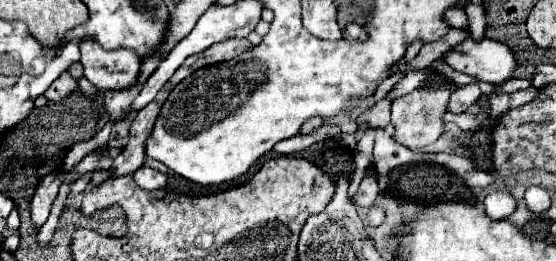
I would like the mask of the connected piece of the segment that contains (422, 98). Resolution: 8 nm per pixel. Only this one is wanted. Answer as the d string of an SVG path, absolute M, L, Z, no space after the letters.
M445 78L445 82L429 82L405 96L399 96L397 100L393 100L391 104L391 124L395 128L393 132L393 138L395 142L415 150L415 148L425 148L429 144L433 144L441 134L443 134L443 128L445 128L445 112L447 112L447 102L449 102L449 96L451 96L451 90L453 90L453 84Z

